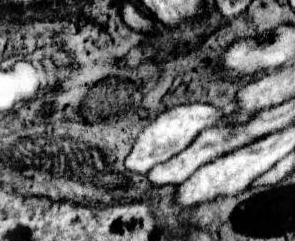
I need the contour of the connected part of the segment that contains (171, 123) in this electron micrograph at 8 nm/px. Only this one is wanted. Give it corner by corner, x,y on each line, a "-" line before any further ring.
184,104
184,106
174,106
166,112
162,112
136,138
136,144
130,152
130,156
126,158
126,168
132,170
132,172
138,172
138,174
150,172
158,162
166,162
174,154
178,154
178,150
184,150
186,146
190,146
190,142
202,130
206,130
210,126
216,126
216,122
218,122
218,118
222,118
222,114
226,114
226,110
216,108
212,104

